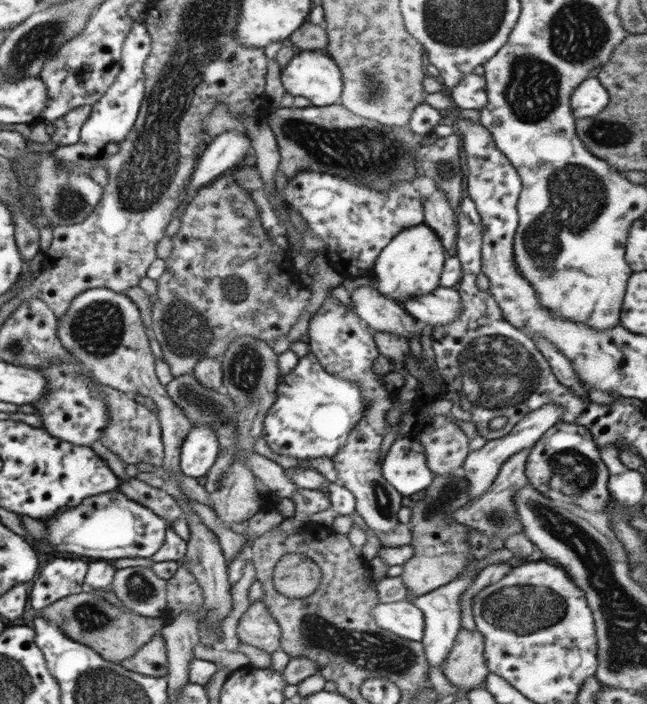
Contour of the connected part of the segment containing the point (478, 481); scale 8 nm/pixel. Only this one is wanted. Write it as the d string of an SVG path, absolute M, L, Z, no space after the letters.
M556 403L545 404L522 417L522 420L520 420L513 429L504 436L487 441L479 450L471 450L468 453L468 456L466 456L466 460L464 460L461 471L466 480L470 482L470 500L482 496L482 494L492 486L492 482L494 482L504 461L508 460L517 452L534 446L549 428L552 428L554 424L560 422L562 412L564 412L562 405Z

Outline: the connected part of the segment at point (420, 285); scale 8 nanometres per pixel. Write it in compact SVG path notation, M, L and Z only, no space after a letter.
M424 223L396 234L380 251L372 273L376 280L372 286L388 299L397 303L410 296L424 296L440 287L440 274L444 270L446 252L438 235Z

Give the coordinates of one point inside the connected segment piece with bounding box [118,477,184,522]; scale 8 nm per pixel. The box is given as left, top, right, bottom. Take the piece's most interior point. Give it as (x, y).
(158, 500)

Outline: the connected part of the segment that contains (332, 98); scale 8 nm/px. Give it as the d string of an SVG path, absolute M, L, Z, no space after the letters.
M318 50L296 51L296 54L281 71L281 84L284 91L292 96L304 96L310 100L310 106L331 107L342 95L343 81L338 64L324 52Z

